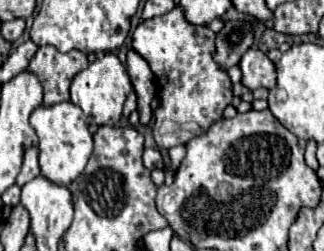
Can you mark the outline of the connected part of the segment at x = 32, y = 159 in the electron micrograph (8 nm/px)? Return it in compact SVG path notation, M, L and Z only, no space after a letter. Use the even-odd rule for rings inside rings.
M30 147L24 153L24 165L16 177L16 185L24 187L28 181L32 181L36 175L40 175L40 165L38 165L38 149Z

